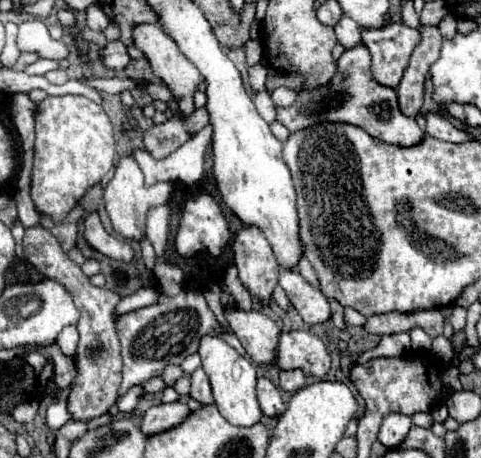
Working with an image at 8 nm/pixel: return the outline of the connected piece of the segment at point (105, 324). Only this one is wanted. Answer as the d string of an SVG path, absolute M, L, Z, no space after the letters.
M42 225L28 227L22 245L24 245L26 259L44 277L62 283L70 291L74 305L80 311L80 321L76 325L80 331L80 343L76 349L78 375L76 375L72 391L68 395L68 413L72 419L88 423L90 419L108 413L108 409L118 399L118 389L120 389L120 381L122 381L122 375L120 375L122 355L120 355L120 341L118 341L116 327L114 327L114 307L120 301L120 297L114 291L92 285L90 279L82 273L80 265L76 265L74 261L68 259L68 255L60 249L54 235L48 229L44 229Z

